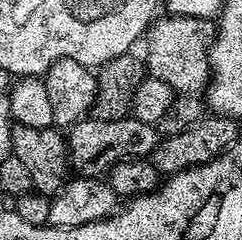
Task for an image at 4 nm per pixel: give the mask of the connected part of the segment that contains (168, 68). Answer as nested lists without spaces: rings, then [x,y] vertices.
[[[158,16],[143,38],[143,65],[148,76],[167,83],[174,94],[200,94],[209,83],[209,45],[207,37],[205,41],[205,25],[200,17]]]

